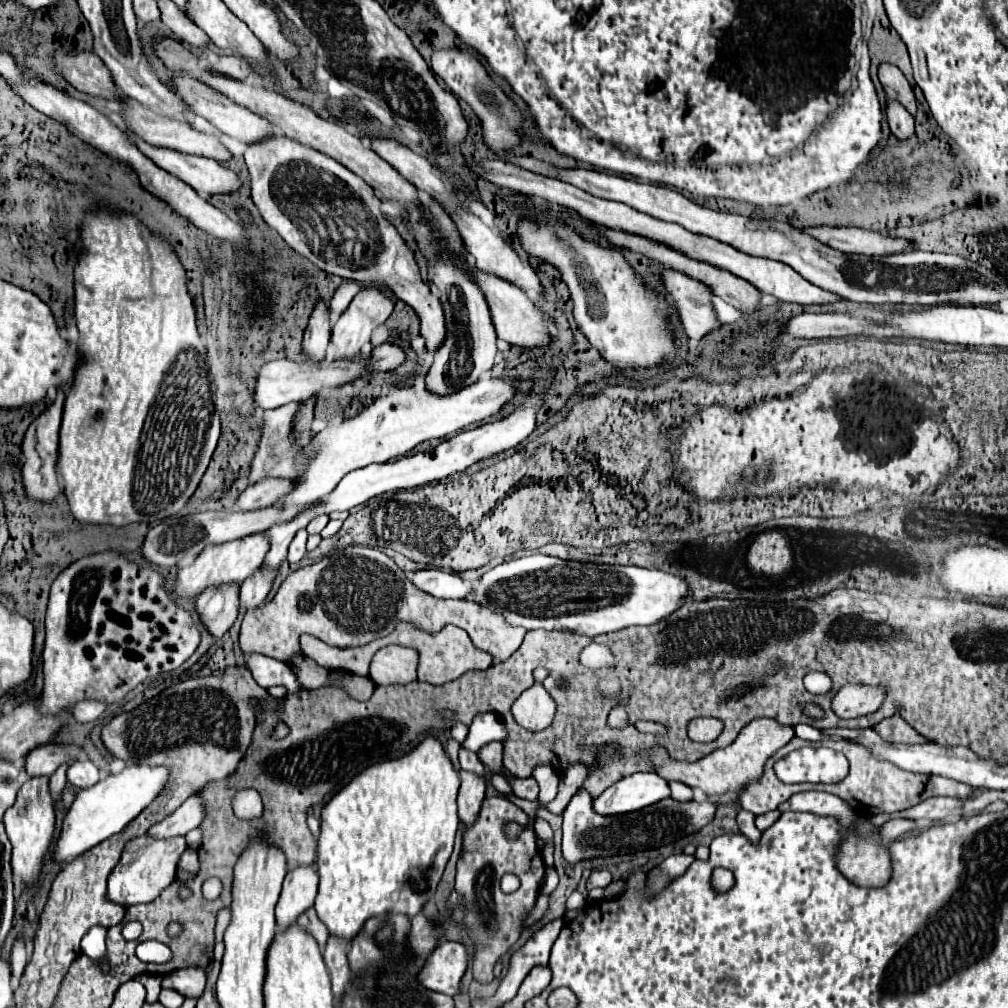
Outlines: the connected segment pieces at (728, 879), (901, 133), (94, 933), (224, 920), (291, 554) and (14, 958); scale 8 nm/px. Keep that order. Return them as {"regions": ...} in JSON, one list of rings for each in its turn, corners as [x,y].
{"regions":[[[[716,868],[714,870],[714,884],[720,890],[726,890],[734,885],[735,879],[731,871],[724,868]]],[[[888,102],[886,118],[892,134],[898,140],[908,140],[914,136],[914,118],[902,106],[898,106],[898,102]]],[[[98,926],[90,928],[88,934],[82,938],[82,952],[100,966],[100,970],[104,974],[110,972],[110,962],[108,962],[108,956],[106,956],[106,944],[104,944],[104,936],[98,936]]],[[[220,910],[218,912],[218,922],[216,922],[216,942],[222,942],[224,938],[224,930],[228,928],[230,924],[230,910]]],[[[300,530],[294,536],[294,540],[290,544],[290,550],[288,550],[288,562],[300,562],[304,558],[304,554],[306,554],[306,538],[308,538],[306,530]]],[[[18,938],[12,948],[12,956],[10,956],[10,970],[12,970],[12,984],[14,986],[18,986],[26,964],[28,964],[28,948],[26,948],[24,940]]]]}

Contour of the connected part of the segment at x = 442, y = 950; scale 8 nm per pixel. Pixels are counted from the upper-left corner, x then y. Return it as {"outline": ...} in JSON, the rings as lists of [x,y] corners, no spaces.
{"outline":[[[440,942],[438,948],[428,956],[420,978],[422,984],[434,992],[460,994],[466,966],[466,950],[460,942]]]}

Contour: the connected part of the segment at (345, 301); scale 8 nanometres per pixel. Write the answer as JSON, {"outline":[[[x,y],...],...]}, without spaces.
{"outline":[[[346,282],[335,291],[334,296],[330,301],[330,321],[333,327],[340,317],[340,314],[346,310],[352,301],[353,297],[360,290],[360,284],[356,282]]]}

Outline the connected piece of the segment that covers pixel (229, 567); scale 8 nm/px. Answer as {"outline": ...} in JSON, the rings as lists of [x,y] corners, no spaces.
{"outline":[[[252,534],[242,540],[230,540],[220,546],[208,546],[192,564],[178,570],[178,578],[174,584],[174,598],[176,600],[196,600],[208,586],[228,586],[228,584],[242,584],[246,578],[252,578],[254,572],[262,566],[266,556],[266,534]]]}

